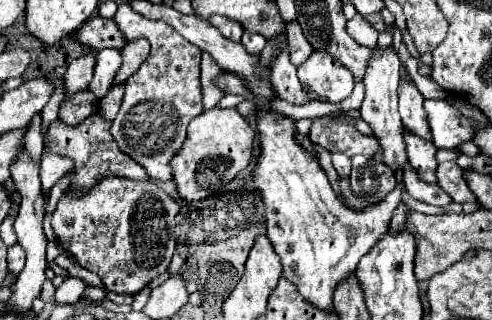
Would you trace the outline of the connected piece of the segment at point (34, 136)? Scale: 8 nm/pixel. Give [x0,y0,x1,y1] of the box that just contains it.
[25,114,43,160]

